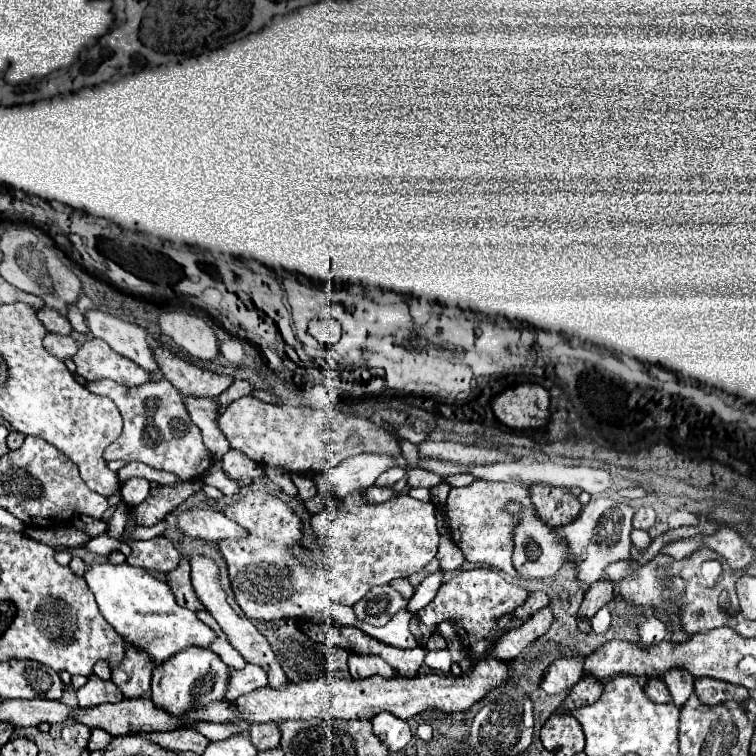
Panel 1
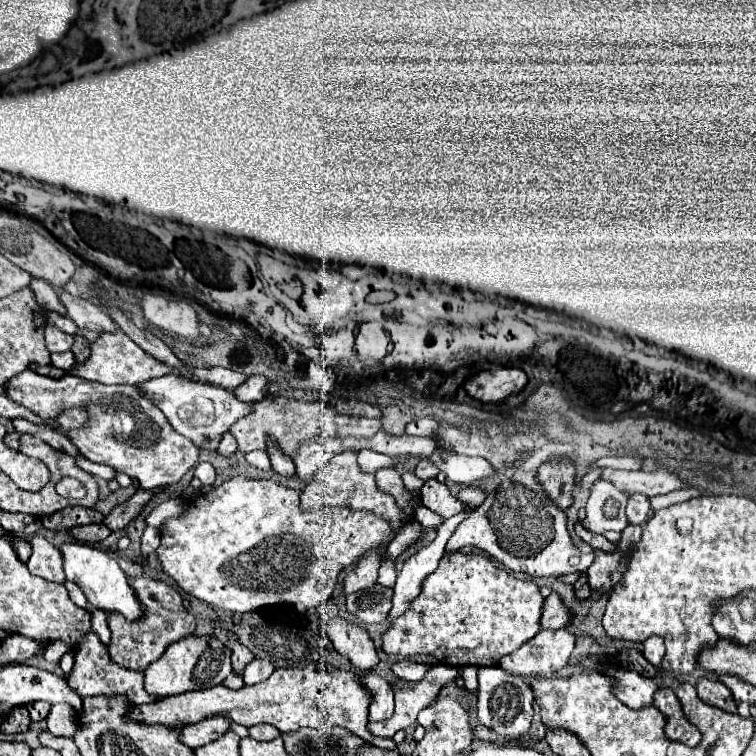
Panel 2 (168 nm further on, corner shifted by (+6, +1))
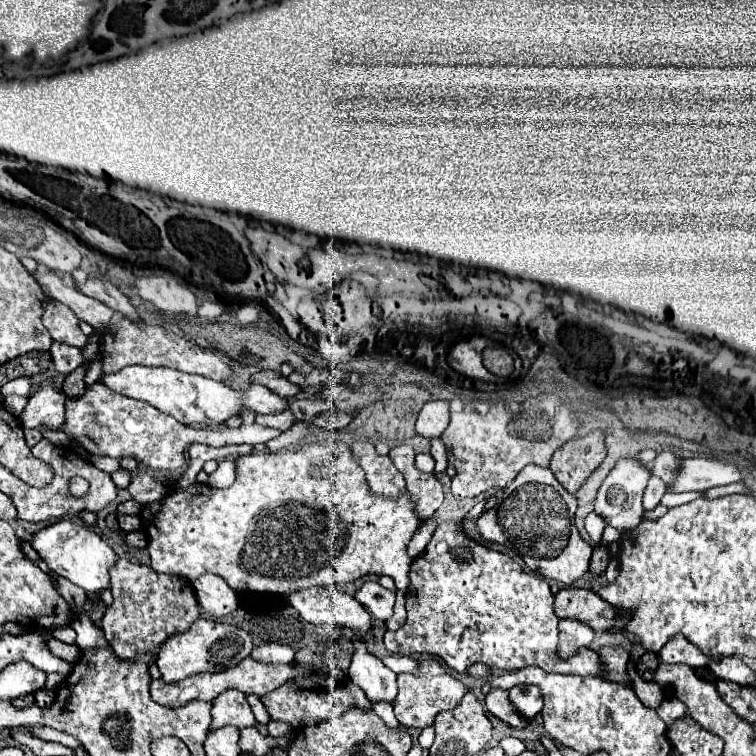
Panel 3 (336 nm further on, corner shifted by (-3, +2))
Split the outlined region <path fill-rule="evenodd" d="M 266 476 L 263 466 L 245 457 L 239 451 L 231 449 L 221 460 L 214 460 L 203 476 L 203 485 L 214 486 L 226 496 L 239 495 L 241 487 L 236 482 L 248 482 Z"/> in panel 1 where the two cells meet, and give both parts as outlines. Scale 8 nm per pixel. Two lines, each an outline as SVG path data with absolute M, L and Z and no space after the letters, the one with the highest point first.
M231 449L221 458L221 463L226 477L236 482L251 484L253 481L266 476L263 466L257 465L256 462L234 449Z
M221 460L212 461L210 468L204 473L202 481L203 485L214 486L226 496L239 495L241 492L241 487L238 486L236 481L226 477Z

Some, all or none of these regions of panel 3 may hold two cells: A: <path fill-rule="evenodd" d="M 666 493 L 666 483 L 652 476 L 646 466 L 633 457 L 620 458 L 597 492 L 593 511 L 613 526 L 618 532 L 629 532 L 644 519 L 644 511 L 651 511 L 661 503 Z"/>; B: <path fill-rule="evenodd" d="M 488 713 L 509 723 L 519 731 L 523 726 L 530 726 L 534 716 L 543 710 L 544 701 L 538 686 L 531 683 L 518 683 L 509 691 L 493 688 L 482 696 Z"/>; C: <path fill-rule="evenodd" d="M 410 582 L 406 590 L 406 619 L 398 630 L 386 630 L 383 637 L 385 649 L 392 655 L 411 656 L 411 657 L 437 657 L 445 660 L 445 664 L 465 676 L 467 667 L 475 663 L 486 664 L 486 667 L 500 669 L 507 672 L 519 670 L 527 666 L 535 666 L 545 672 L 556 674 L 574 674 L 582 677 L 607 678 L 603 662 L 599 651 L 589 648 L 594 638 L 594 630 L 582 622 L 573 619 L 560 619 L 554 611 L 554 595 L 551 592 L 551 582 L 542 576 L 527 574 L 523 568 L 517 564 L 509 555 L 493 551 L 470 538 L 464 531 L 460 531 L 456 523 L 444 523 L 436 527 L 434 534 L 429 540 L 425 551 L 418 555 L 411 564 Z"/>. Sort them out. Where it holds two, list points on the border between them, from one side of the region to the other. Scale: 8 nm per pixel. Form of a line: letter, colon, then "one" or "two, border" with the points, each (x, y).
A: two, border (651, 475), (646, 483), (641, 499), (641, 506), (644, 510)
B: two, border (508, 691), (508, 701), (529, 723)
C: two, border (559, 618), (555, 650), (557, 655), (561, 659), (567, 658), (581, 647), (588, 647)

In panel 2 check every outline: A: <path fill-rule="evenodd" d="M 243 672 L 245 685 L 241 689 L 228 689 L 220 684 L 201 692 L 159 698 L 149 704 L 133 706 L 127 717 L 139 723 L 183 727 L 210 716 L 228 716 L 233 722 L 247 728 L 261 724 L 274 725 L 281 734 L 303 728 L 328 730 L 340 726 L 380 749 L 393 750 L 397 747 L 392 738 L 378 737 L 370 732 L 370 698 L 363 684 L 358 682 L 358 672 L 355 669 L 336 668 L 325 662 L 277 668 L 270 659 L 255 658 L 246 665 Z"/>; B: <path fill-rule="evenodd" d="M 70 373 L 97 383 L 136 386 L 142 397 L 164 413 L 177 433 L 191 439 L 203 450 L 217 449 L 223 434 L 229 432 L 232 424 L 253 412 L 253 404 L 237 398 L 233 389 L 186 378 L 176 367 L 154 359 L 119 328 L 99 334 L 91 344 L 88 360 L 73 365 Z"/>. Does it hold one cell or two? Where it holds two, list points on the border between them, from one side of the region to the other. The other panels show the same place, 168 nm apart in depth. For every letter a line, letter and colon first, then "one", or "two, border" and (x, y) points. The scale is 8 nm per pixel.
A: two, border (277, 668), (264, 680), (253, 684), (245, 684)
B: two, border (177, 373), (153, 376), (134, 385)

